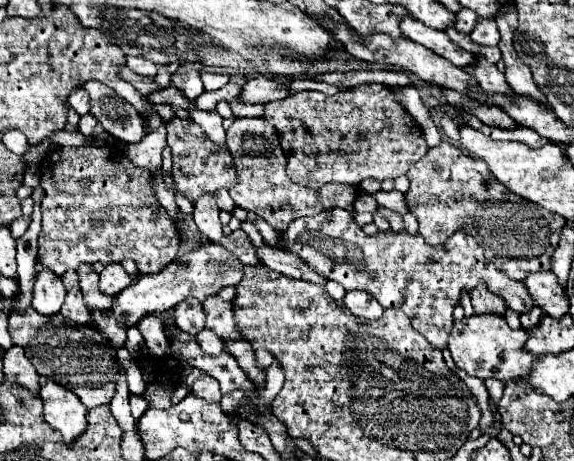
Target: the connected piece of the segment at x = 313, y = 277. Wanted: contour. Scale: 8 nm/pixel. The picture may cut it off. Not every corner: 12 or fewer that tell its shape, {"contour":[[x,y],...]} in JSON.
{"contour":[[257,249],[261,261],[283,275],[325,285],[327,279],[299,255],[273,249]]}

